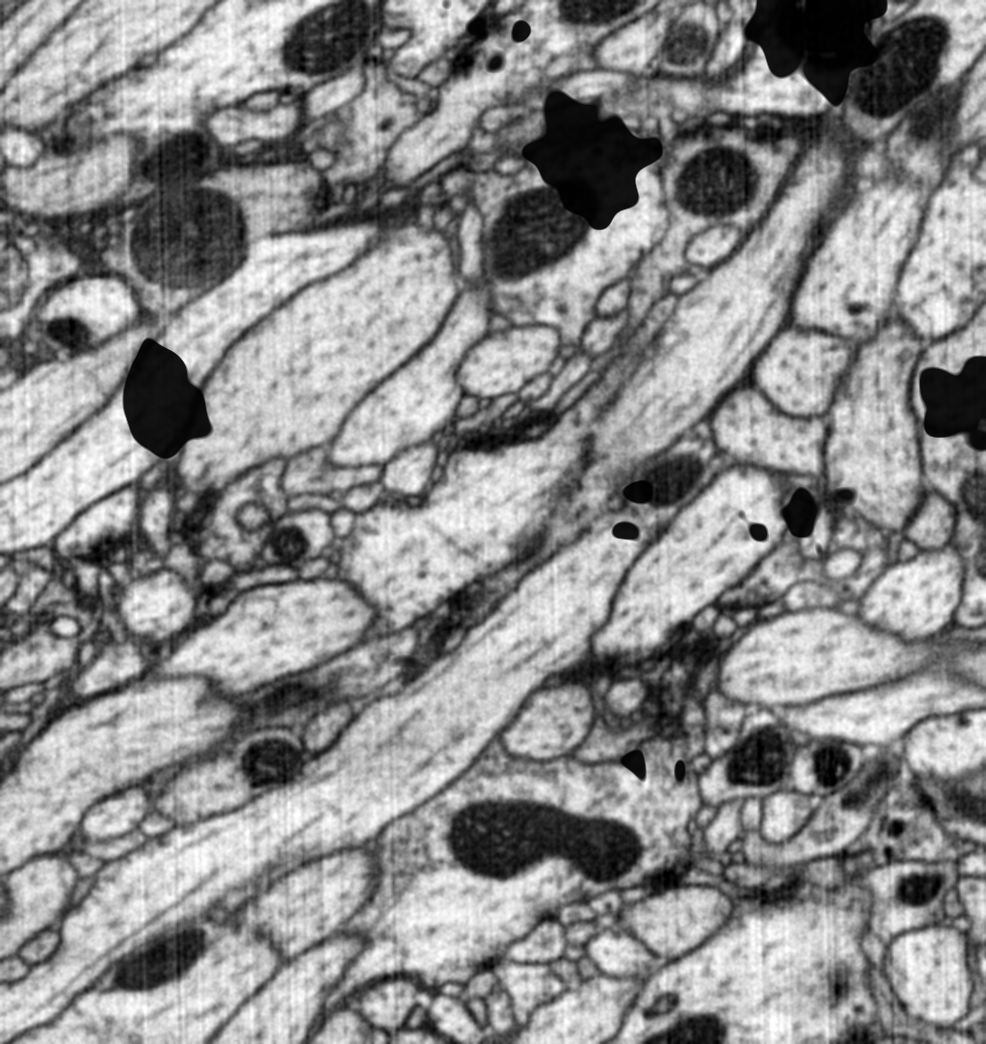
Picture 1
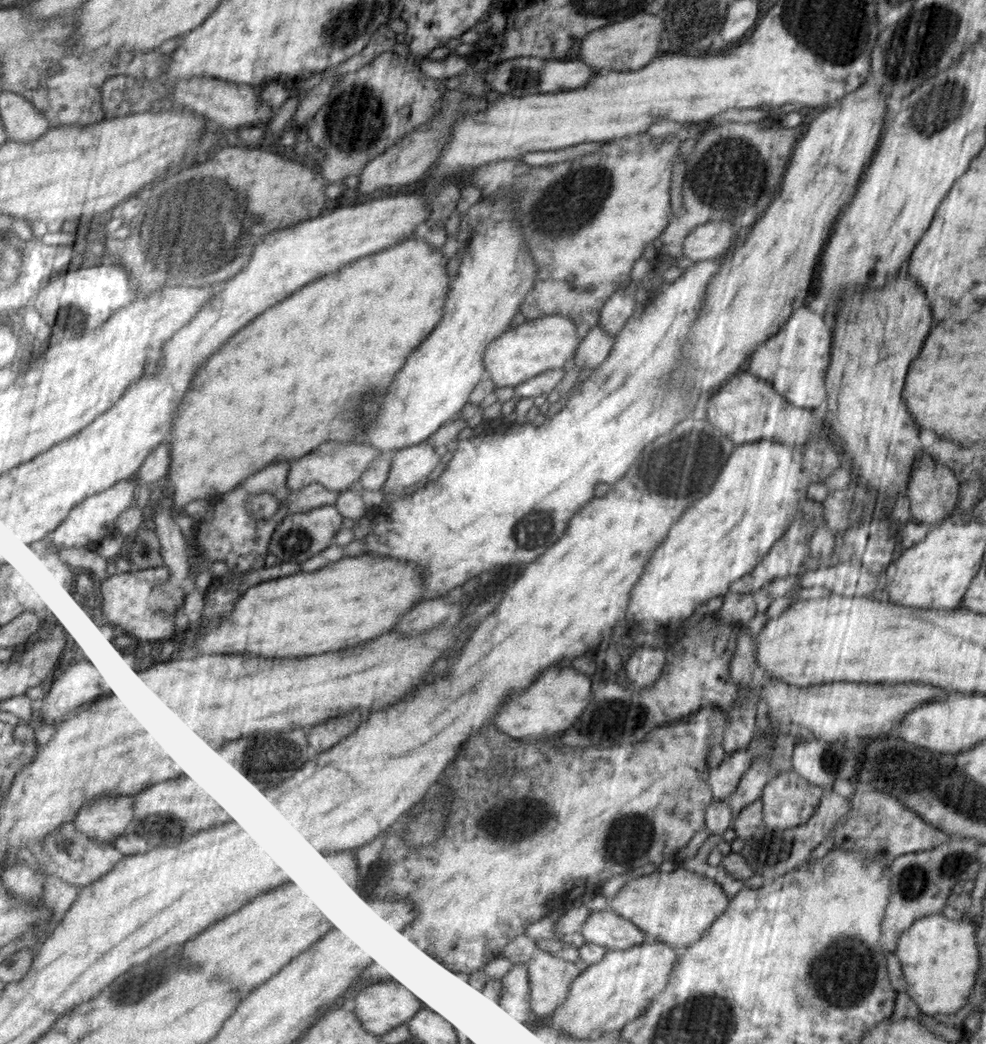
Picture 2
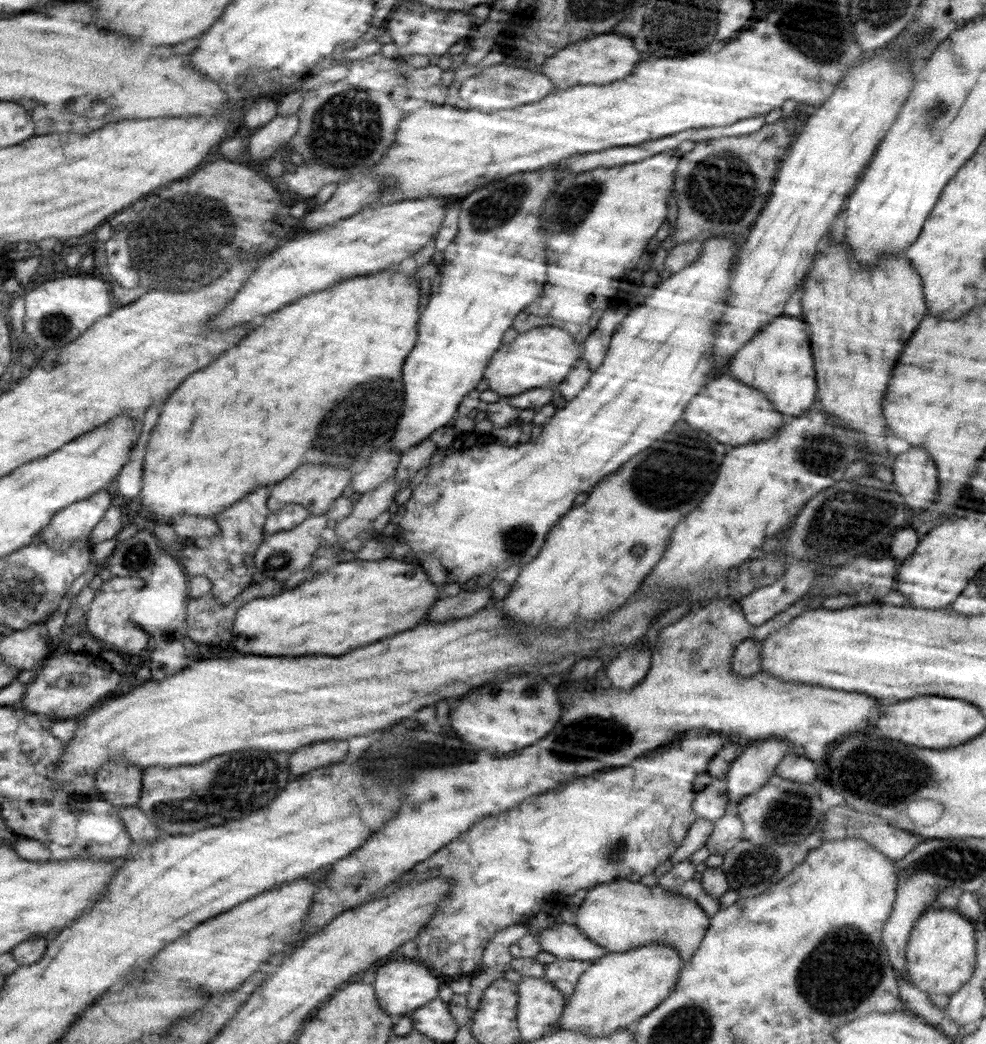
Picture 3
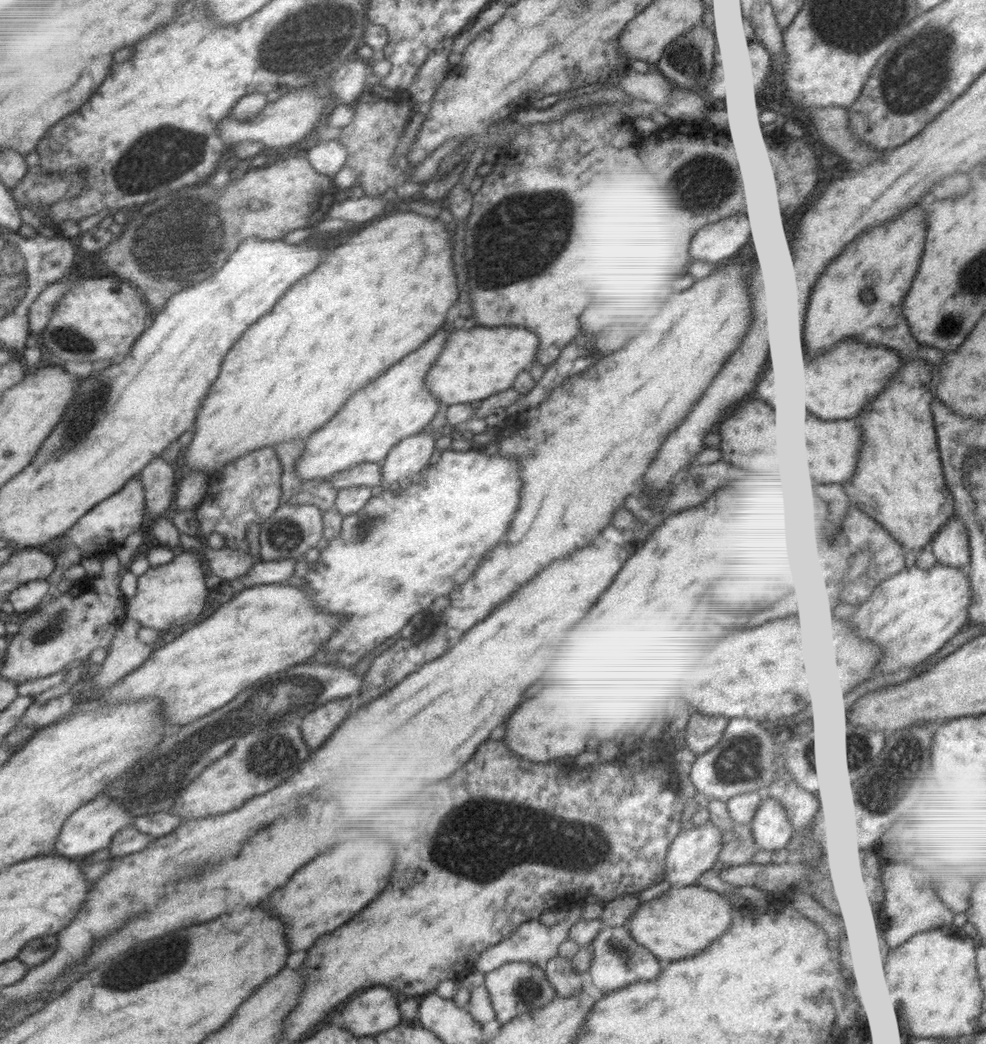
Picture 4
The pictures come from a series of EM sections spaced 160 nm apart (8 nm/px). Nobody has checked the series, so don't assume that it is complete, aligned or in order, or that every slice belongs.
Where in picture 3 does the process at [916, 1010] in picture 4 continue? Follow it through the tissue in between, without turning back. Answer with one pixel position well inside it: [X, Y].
[941, 952]

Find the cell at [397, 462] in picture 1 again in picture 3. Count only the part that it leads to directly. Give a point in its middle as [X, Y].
[373, 503]

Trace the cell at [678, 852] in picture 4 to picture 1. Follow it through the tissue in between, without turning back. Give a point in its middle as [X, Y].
[725, 828]

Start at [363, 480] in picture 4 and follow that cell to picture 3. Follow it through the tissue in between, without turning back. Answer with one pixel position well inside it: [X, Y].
[315, 487]

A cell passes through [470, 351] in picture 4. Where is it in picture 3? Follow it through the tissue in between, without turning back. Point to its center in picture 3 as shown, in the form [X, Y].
[542, 357]

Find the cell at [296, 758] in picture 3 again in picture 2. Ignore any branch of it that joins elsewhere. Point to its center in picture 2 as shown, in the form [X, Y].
[329, 734]

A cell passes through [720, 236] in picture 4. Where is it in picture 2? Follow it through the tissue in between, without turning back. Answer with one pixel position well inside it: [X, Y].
[709, 241]

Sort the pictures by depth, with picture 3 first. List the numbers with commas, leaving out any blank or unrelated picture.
3, 2, 1, 4

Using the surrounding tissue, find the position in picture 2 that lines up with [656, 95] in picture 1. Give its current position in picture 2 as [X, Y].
[667, 84]

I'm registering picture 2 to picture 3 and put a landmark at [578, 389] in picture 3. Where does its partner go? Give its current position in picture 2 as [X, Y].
[588, 379]

